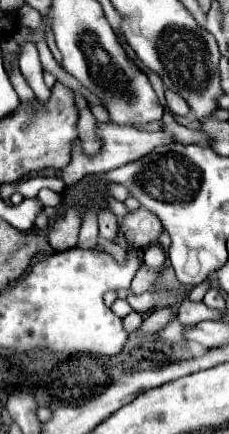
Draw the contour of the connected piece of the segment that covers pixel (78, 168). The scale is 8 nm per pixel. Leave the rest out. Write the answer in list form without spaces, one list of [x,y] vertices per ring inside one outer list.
[[[98,124],[98,134],[102,138],[102,150],[96,156],[84,156],[80,150],[80,142],[74,142],[74,152],[72,152],[72,162],[70,166],[66,166],[62,170],[62,180],[66,186],[74,186],[76,182],[80,182],[86,174],[104,174],[110,172],[114,168],[120,168],[124,164],[136,162],[142,156],[150,154],[154,148],[158,146],[166,146],[166,144],[176,144],[176,138],[166,134],[166,132],[140,132],[132,126],[118,126],[118,124]]]

